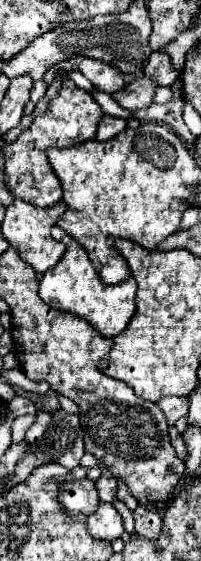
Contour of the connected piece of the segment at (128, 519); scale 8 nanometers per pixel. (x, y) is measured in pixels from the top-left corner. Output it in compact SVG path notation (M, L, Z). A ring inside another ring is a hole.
M116 495L114 496L113 506L122 516L125 532L130 535L136 534L134 513L124 503L120 502Z

